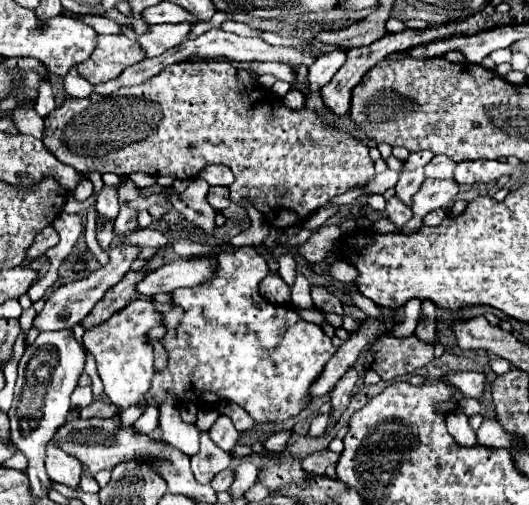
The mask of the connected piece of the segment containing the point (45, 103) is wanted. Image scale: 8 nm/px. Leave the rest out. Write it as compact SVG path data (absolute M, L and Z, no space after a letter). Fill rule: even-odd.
M45 76L41 79L40 83L38 83L38 97L36 97L34 109L38 111L40 117L46 117L54 107L56 107L56 103L54 103L52 87L48 82L47 76Z

